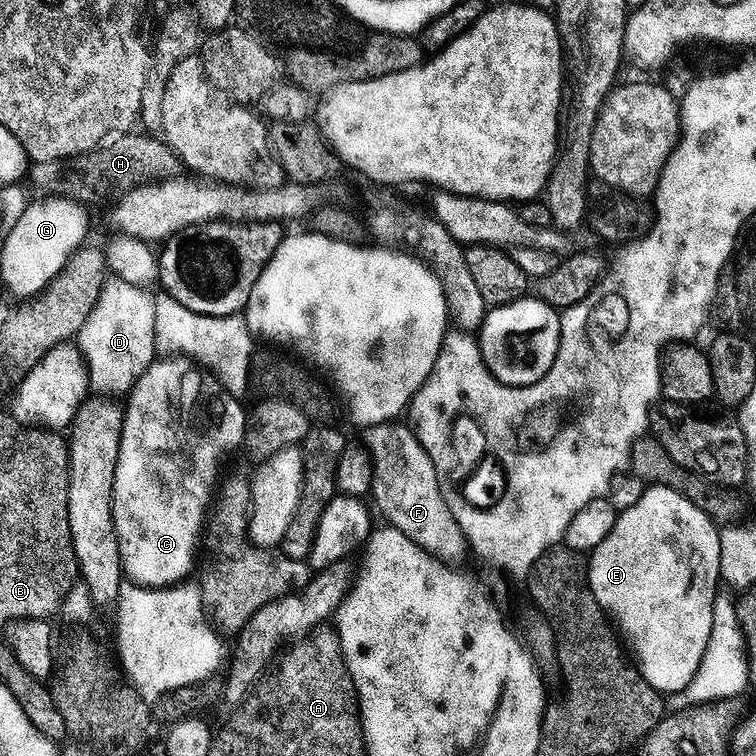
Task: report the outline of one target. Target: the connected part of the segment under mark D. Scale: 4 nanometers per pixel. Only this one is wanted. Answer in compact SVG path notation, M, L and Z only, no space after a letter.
M89 311L87 320L78 329L78 349L88 367L91 391L104 398L119 397L119 392L129 393L146 369L157 363L155 324L148 320L148 312L100 312L94 316Z

